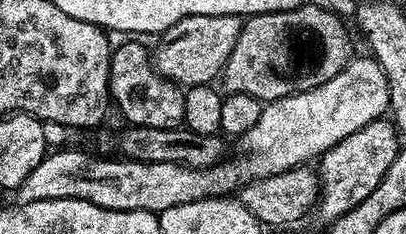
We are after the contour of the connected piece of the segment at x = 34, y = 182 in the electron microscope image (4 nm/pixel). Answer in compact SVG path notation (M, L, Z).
M351 58L332 81L316 85L316 89L292 93L265 104L256 125L240 136L242 152L235 159L227 157L215 167L188 169L167 163L141 163L125 157L101 159L86 151L54 149L17 187L17 202L79 199L104 209L160 213L207 197L224 197L237 192L240 184L309 164L309 159L317 160L328 148L344 141L344 137L352 137L356 129L364 129L364 125L387 114L390 86L386 75L374 58L365 58Z

